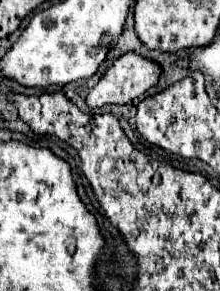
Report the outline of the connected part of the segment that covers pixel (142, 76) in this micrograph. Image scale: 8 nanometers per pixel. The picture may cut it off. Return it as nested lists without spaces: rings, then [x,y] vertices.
[[[134,52],[120,56],[88,92],[86,104],[102,108],[106,104],[128,104],[142,96],[160,78],[160,66]]]

